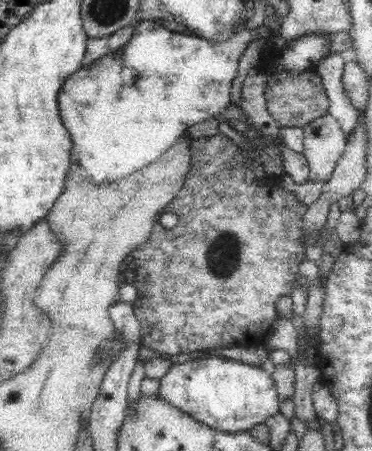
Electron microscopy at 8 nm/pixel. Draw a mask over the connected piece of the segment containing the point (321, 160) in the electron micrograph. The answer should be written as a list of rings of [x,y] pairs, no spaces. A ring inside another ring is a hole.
[[[330,113],[316,118],[302,127],[304,133],[303,155],[313,178],[326,181],[342,155],[346,135]]]

